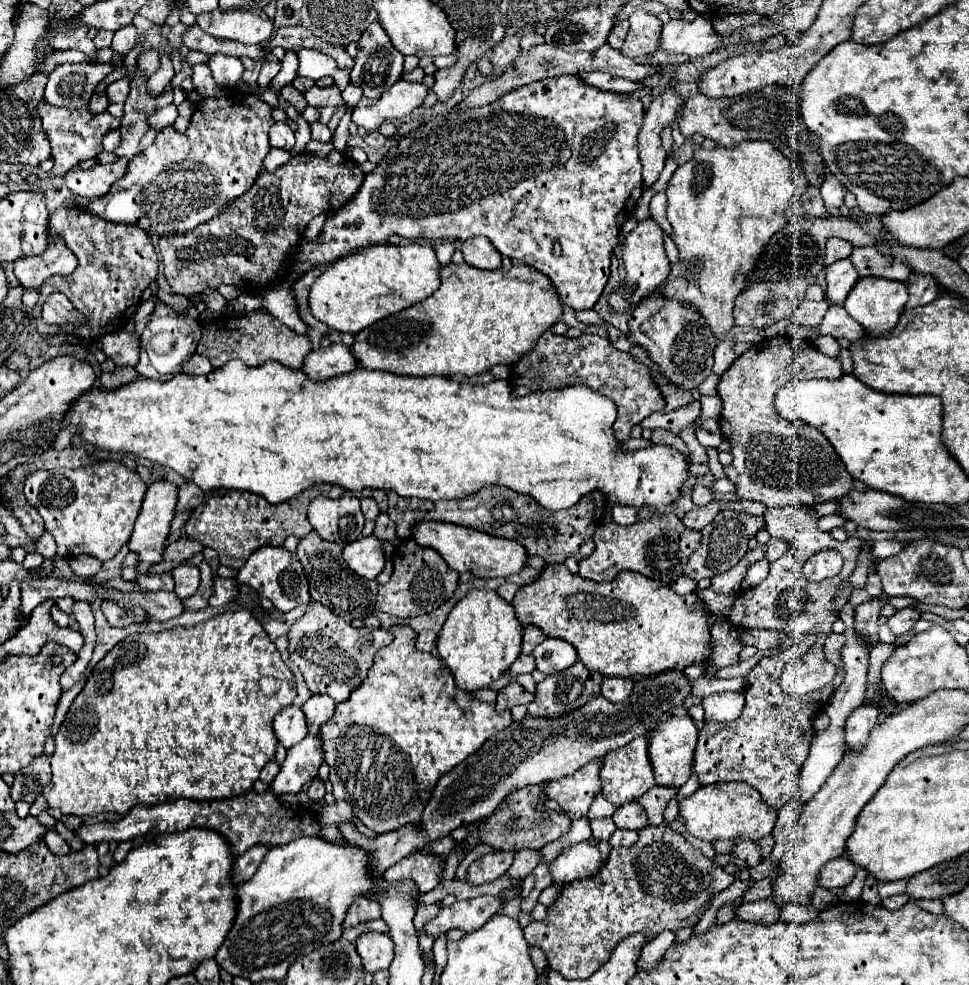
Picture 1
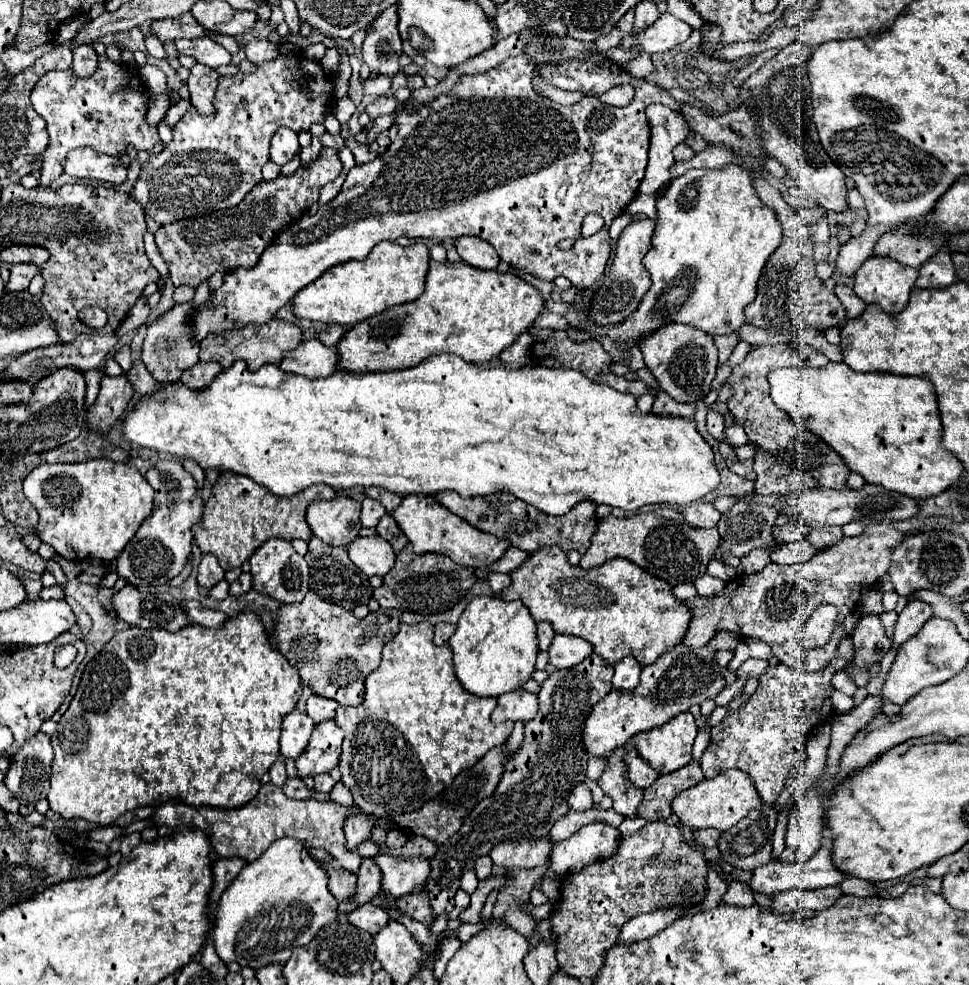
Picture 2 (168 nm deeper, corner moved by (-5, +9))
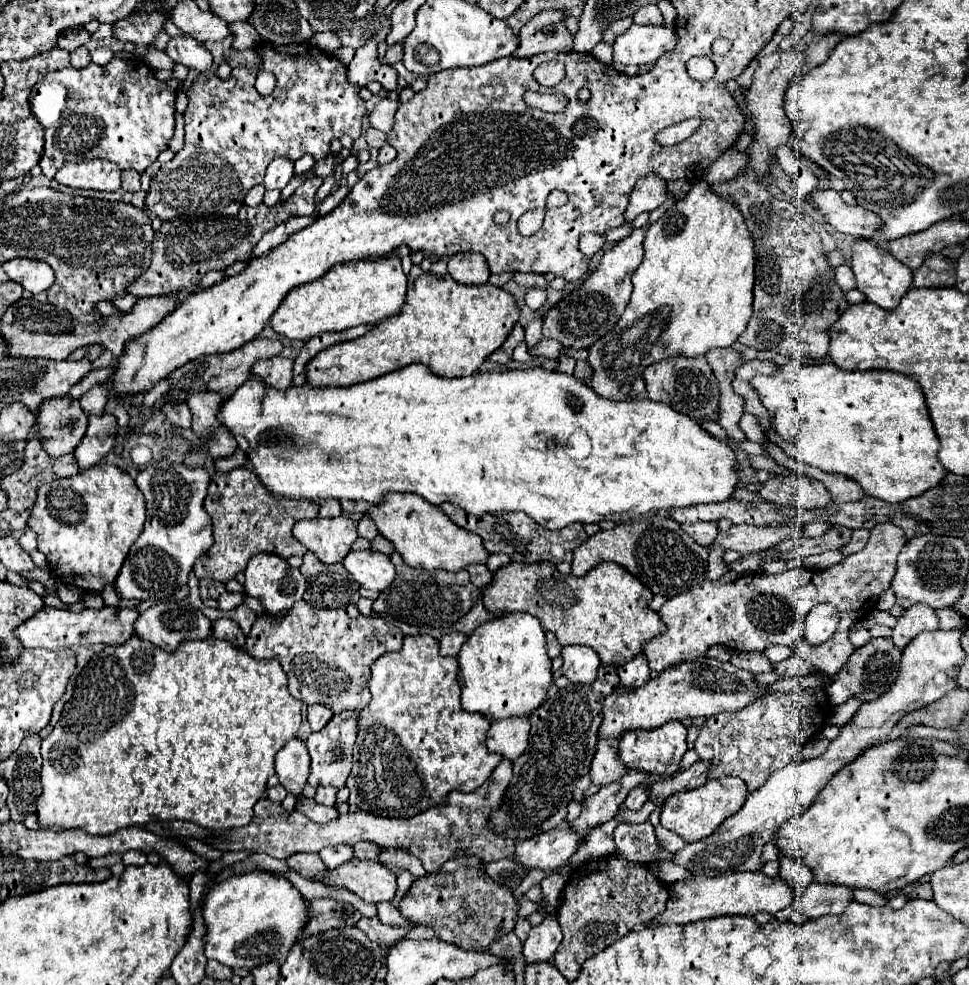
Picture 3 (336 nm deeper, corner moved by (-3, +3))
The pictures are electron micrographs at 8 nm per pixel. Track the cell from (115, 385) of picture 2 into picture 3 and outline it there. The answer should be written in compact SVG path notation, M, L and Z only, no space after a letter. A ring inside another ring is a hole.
M89 416L89 428L73 456L81 470L95 466L109 454L117 436L117 420L113 416Z

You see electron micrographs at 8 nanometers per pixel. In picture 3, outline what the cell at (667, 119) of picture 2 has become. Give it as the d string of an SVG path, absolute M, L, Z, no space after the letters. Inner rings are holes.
M643 176L637 180L629 206L625 210L625 222L633 222L641 212L651 212L667 200L667 184L657 176Z

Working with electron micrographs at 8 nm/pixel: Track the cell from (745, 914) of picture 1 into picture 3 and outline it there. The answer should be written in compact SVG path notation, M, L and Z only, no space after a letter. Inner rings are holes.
M813 882L801 898L793 900L793 908L797 912L803 912L807 918L819 918L825 914L841 914L851 902L851 888Z

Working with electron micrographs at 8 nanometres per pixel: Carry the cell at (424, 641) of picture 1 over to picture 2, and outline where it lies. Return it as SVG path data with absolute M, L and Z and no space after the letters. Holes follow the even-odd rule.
M445 622L437 624L437 626L435 626L433 644L437 644L437 646L445 646L445 644L447 644L447 640L451 638L451 634L453 634L453 632L455 632L455 626L453 626L453 624L445 624Z

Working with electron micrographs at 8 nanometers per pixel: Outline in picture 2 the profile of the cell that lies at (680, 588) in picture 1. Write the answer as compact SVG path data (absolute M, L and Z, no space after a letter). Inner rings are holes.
M703 574L703 576L701 576L699 580L695 580L693 584L695 584L695 588L697 588L699 596L705 596L705 598L719 594L719 592L723 590L723 586L725 586L725 582L723 582L723 580L713 578L713 576L709 576L709 574Z

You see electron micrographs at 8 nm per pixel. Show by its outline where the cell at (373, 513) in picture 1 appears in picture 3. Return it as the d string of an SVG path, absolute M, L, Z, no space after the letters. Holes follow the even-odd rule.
M363 516L361 522L357 524L357 532L359 532L359 536L365 538L365 540L373 540L373 538L377 536L377 528L375 528L373 520L367 518L367 516Z

